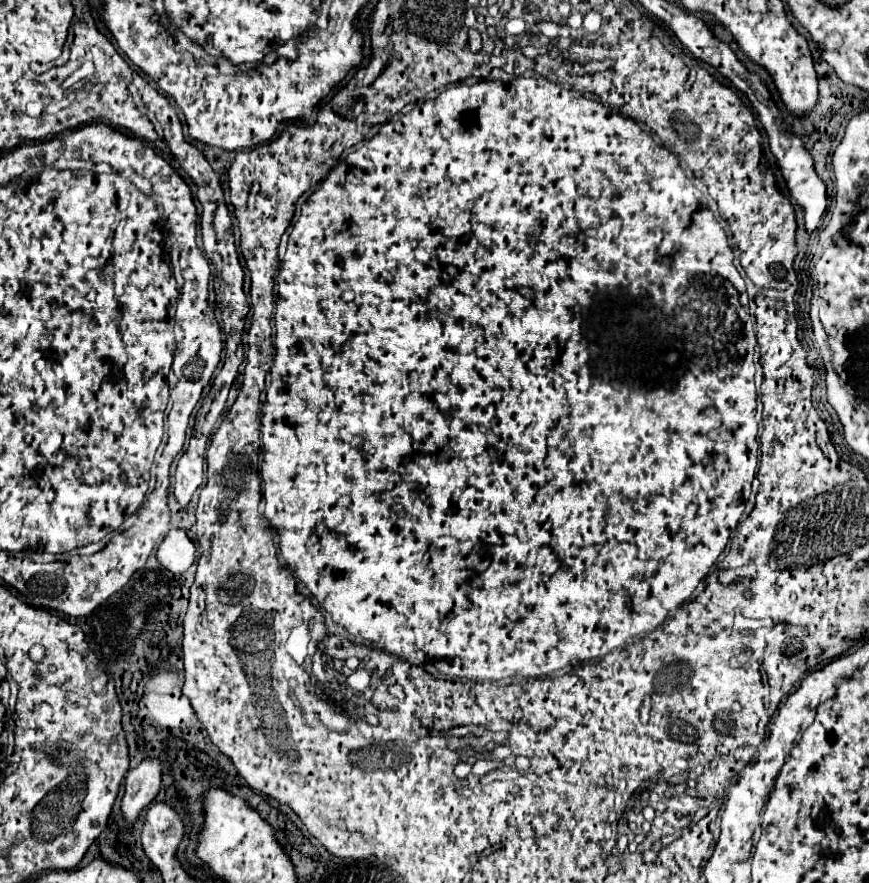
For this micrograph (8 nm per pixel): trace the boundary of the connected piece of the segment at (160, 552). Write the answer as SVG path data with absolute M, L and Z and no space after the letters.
M167 535L157 549L157 559L165 569L181 575L195 561L195 545L187 535Z

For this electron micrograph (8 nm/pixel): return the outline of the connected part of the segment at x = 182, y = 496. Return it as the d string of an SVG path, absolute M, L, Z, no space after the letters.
M189 447L175 469L175 497L181 505L189 505L193 493L204 483L205 453L201 447Z

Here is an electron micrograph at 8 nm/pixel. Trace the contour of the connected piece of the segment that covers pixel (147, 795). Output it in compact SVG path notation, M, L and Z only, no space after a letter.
M145 759L129 771L125 779L125 795L121 813L127 825L135 825L145 807L151 805L161 785L161 765L157 759Z

